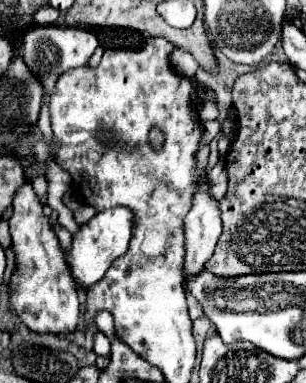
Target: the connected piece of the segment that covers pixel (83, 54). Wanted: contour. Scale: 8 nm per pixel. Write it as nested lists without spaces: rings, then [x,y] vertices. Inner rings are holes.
[[[31,26],[25,34],[23,34],[23,58],[27,62],[27,66],[33,70],[33,74],[37,74],[37,78],[41,78],[41,82],[45,82],[45,102],[41,108],[41,118],[37,122],[37,128],[43,134],[43,140],[47,144],[53,142],[53,132],[49,126],[49,110],[47,110],[47,98],[57,82],[57,76],[63,74],[69,68],[77,68],[77,66],[85,66],[87,60],[91,58],[91,54],[95,52],[95,48],[99,46],[95,34],[81,30],[81,28],[65,28],[65,26]]]

